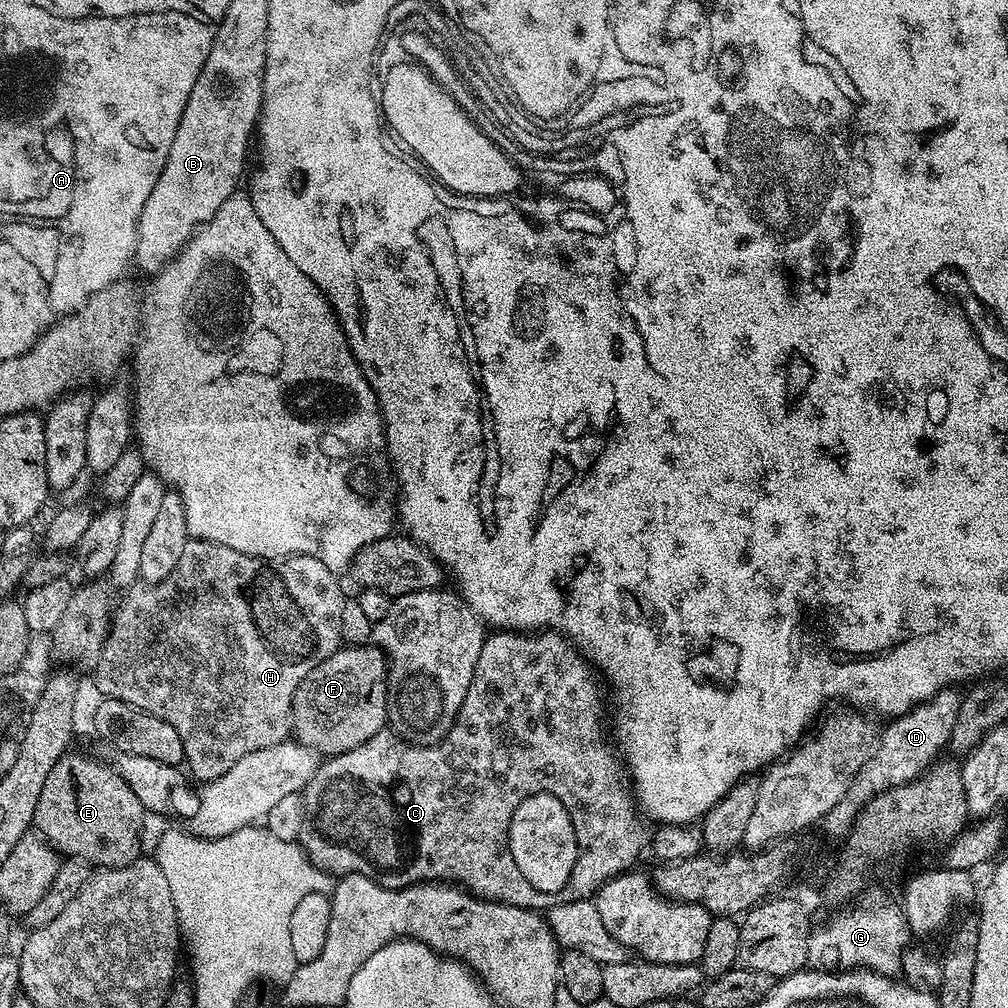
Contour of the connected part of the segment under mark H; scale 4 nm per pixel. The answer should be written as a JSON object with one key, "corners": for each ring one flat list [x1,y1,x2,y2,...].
{"corners":[[190,538,182,550,182,558,178,558,178,566,174,566,174,570,170,570,170,574,166,574,162,582,137,582,123,593,124,601,121,604,119,601,118,609,110,622,104,649,94,669,99,695,110,700,121,700,138,710,149,712,154,718,162,718,162,722,170,722,178,738,182,738,187,771,192,771,200,782,218,778,226,770,230,770,230,766,234,766,238,758,246,758,246,754,254,754,254,750,266,750,266,746,284,743,288,700,291,700,292,688,295,688,296,681,303,676,304,671,316,663,316,660,336,652,342,644,340,623,346,596,345,593,340,593,340,584,336,580,339,580,337,573,331,572,324,563,313,556,286,556,273,561,261,560,258,556,247,556,238,550,230,550,230,546,222,546,218,542]]}

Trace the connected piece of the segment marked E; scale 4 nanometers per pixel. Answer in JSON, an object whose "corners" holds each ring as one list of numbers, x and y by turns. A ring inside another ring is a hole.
{"corners":[[72,750,54,762,46,782,42,782,32,822,35,831,61,857,86,860,89,865,105,869,121,868,141,859,140,831,144,828,144,816,146,810,138,802,138,794,126,786,111,763,103,764]]}

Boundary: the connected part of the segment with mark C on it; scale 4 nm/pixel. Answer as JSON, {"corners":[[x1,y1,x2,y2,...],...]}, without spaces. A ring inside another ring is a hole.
{"corners":[[496,630,496,631,493,631,493,632,492,632,492,633,491,633,491,634,488,634,488,635,485,635,485,637,484,637,484,645,483,645,483,646,482,646,482,654,478,654,478,662,477,662,477,663,476,663,476,665,475,665,475,666,474,666,474,678,470,678,470,690,466,690,466,698,465,698,465,699,464,699,464,701,463,701,463,702,462,702,462,706,461,706,461,707,460,707,460,714,459,714,459,716,457,716,457,717,456,717,456,719,455,719,455,720,453,720,453,721,452,721,452,723,451,723,451,725,450,725,450,727,449,727,449,728,448,728,448,729,447,729,447,731,445,731,445,732,444,732,444,733,443,733,443,736,442,736,442,739,441,739,441,740,440,740,440,741,439,741,439,742,420,742,420,743,416,743,416,742,409,742,409,741,407,741,407,740,405,740,405,739,403,739,403,738,401,738,401,737,399,737,399,736,397,736,397,735,396,735,396,733,395,733,395,732,393,732,393,731,391,731,391,730,385,730,385,731,383,731,383,732,379,732,379,733,378,733,378,734,374,734,374,738,370,738,370,742,362,742,362,746,354,746,354,750,350,750,350,751,349,751,349,752,347,752,347,753,346,753,346,754,338,754,338,755,337,755,337,756,329,756,329,757,327,757,327,758,324,758,324,759,321,759,321,760,320,760,320,761,319,761,319,763,317,763,317,765,316,765,316,769,315,769,315,770,314,770,314,774,313,774,313,775,312,775,312,777,310,777,310,779,308,779,308,785,307,785,307,787,306,787,306,815,305,815,305,817,304,817,304,826,303,826,303,828,301,828,301,830,300,830,300,835,299,835,299,837,298,837,298,843,299,843,299,845,300,845,300,847,301,847,301,848,303,848,303,849,304,849,304,853,306,853,306,854,307,854,307,856,308,856,308,860,309,860,309,862,311,862,311,864,313,864,313,865,314,865,314,866,318,866,318,867,319,867,319,868,320,868,320,869,321,869,321,870,322,870,322,871,324,871,324,872,327,872,327,873,328,873,328,875,329,875,329,876,331,876,331,877,333,877,333,878,339,878,339,877,341,877,341,876,348,876,348,875,350,875,350,874,358,874,358,875,359,875,359,876,365,876,365,877,366,877,366,878,370,878,370,879,371,879,371,880,372,880,372,881,373,881,373,882,374,882,374,883,375,883,375,884,381,884,381,886,382,886,382,887,384,887,384,888,408,888,408,887,409,887,409,886,410,886,410,885,412,885,412,884,426,884,426,883,429,883,429,882,447,882,447,883,449,883,449,884,451,884,451,885,453,885,453,886,459,886,459,887,461,887,461,888,463,888,463,889,465,889,465,890,467,890,467,891,469,891,469,892,471,892,471,893,472,893,472,895,473,895,473,896,479,896,479,897,480,897,480,899,481,899,481,900,495,900,495,901,496,901,496,903,497,903,497,904,513,904,513,905,514,905,514,906,518,906,518,907,519,907,519,908,530,908,530,909,533,909,533,910,547,910,547,909,549,909,549,908,552,908,552,907,553,907,553,906,554,906,554,905,555,905,555,904,565,904,565,903,566,903,566,902,570,902,570,901,571,901,571,900,586,900,586,899,589,899,589,897,591,897,591,896,592,896,592,895,593,895,593,893,595,893,595,891,596,891,596,889,597,889,597,888,600,888,600,887,601,887,601,885,603,885,603,884,604,884,604,882,605,882,605,881,606,881,606,880,611,880,611,879,612,879,612,877,614,877,614,876,618,876,618,875,620,875,620,873,621,873,621,872,626,872,626,871,629,871,629,869,631,869,631,868,632,868,632,867,633,867,633,865,635,865,635,864,632,864,632,863,634,863,634,862,635,862,635,860,636,860,636,859,638,859,638,858,639,858,639,856,640,856,640,855,642,855,642,854,643,854,643,852,646,852,646,845,647,845,647,844,648,844,648,843,649,843,649,840,650,840,650,832,649,832,649,829,647,829,647,830,646,830,646,829,644,829,644,824,645,824,645,825,646,825,646,820,645,820,645,817,644,817,644,816,643,816,643,815,641,815,641,813,640,813,640,812,639,812,639,811,638,811,638,805,637,805,637,803,636,803,636,801,635,801,635,799,634,799,634,796,633,796,633,793,632,793,632,792,631,792,631,791,630,791,630,784,629,784,629,781,628,781,628,780,627,780,627,779,626,779,626,772,625,772,625,769,624,769,624,768,623,768,623,767,622,767,622,760,621,760,621,757,620,757,620,756,619,756,619,755,617,755,617,753,616,753,616,752,615,752,615,751,614,751,614,748,613,748,613,745,612,745,612,744,611,744,611,743,610,743,610,740,609,740,609,744,610,744,610,745,608,745,608,740,607,740,607,738,606,738,606,737,604,737,604,728,605,728,605,732,606,732,606,724,605,724,605,720,604,720,604,700,603,700,603,698,602,698,602,697,600,697,600,684,599,684,599,683,600,683,600,684,601,684,601,681,600,681,600,680,599,680,599,679,598,679,598,676,597,676,597,673,596,673,596,672,595,672,595,671,594,671,594,669,593,669,593,667,592,667,592,665,591,665,591,664,589,664,589,663,588,663,588,661,587,661,587,660,585,660,585,659,584,659,584,657,583,657,583,656,581,656,581,655,580,655,580,649,579,649,579,648,577,648,577,647,576,647,576,645,575,645,575,644,573,644,573,643,572,643,572,641,571,641,571,640,569,640,569,639,567,639,567,638,565,638,565,637,563,637,563,636,561,636,561,635,560,635,560,633,558,633,558,632,554,632,554,631,551,631,551,630,537,630,537,631,534,631,534,632,513,632,513,631,511,631,511,630],[531,796,540,796,540,880,531,880,531,878,530,878,530,877,528,877,528,876,527,876,527,874,526,874,526,873,524,873,524,868,523,868,523,866,522,866,522,865,520,865,520,864,519,864,519,862,518,862,518,861,516,861,516,856,515,856,515,855,516,855,516,854,517,854,517,852,518,852,518,850,517,850,517,848,516,848,516,847,515,847,515,846,514,846,514,845,512,845,512,840,511,840,511,838,510,838,510,837,508,837,508,827,510,827,510,826,511,826,511,824,512,824,512,819,514,819,514,818,515,818,515,816,516,816,516,811,518,811,518,810,519,810,519,808,520,808,520,807,522,807,522,806,523,806,523,804,524,804,524,800,528,800,528,799,530,799,530,798,531,798]]}

